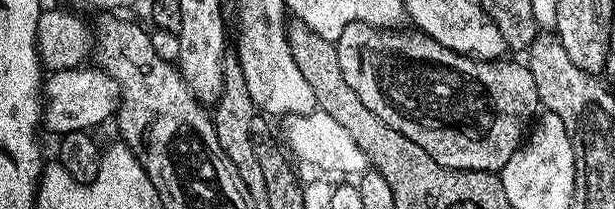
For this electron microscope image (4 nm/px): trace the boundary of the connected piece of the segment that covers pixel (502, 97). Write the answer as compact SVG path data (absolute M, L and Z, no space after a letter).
M352 22L348 26L344 26L344 34L340 34L340 38L336 41L338 57L340 58L340 71L344 74L344 82L348 86L352 86L352 90L356 90L356 98L360 98L360 102L364 102L364 106L368 106L368 110L372 110L372 114L376 114L376 118L380 118L385 124L392 126L392 130L404 134L404 138L416 142L416 146L420 146L420 150L424 150L440 166L459 168L469 172L501 173L508 158L512 158L512 154L527 135L540 108L538 91L529 67L525 63L513 64L510 58L476 60L472 56L462 56L458 52L440 46L440 42L436 42L431 36L424 35L423 32L417 30L402 31L373 28L364 22Z

